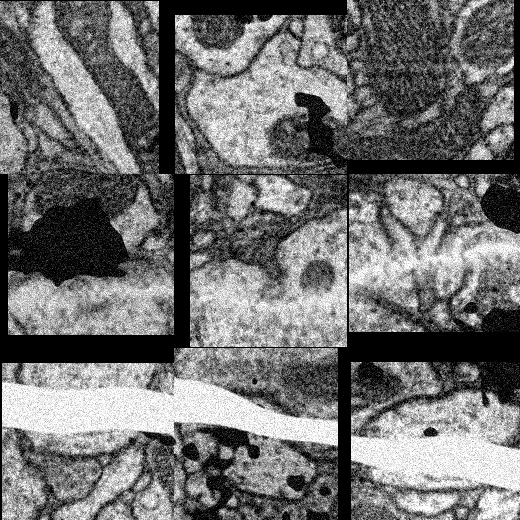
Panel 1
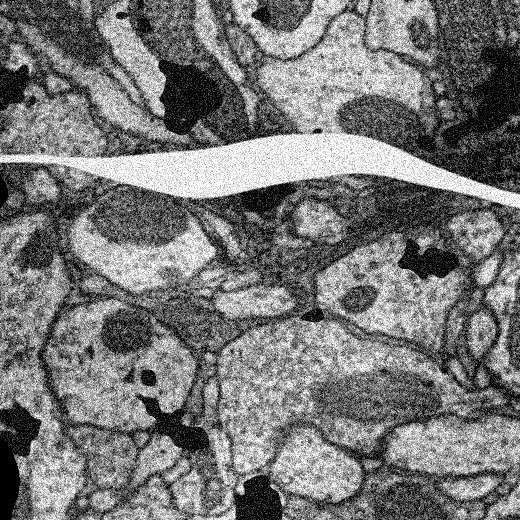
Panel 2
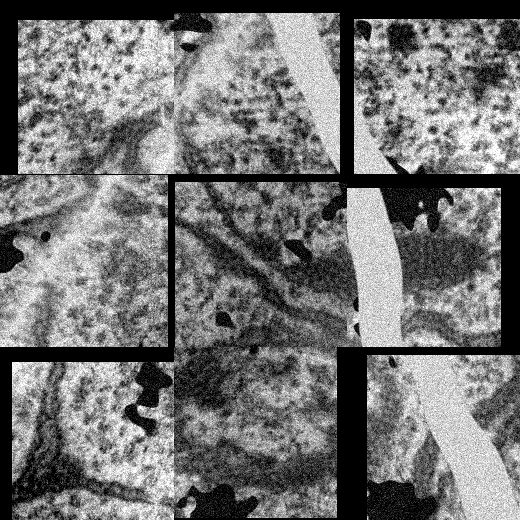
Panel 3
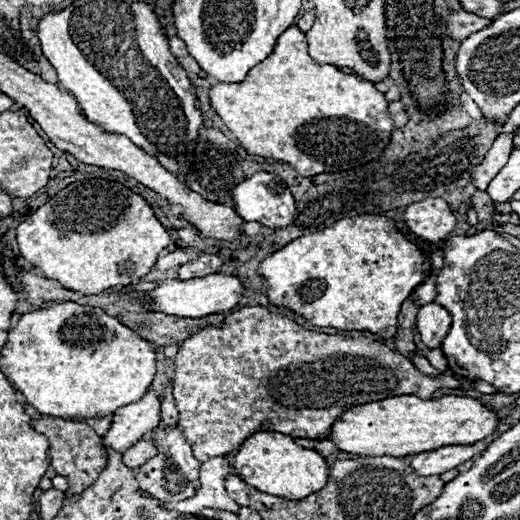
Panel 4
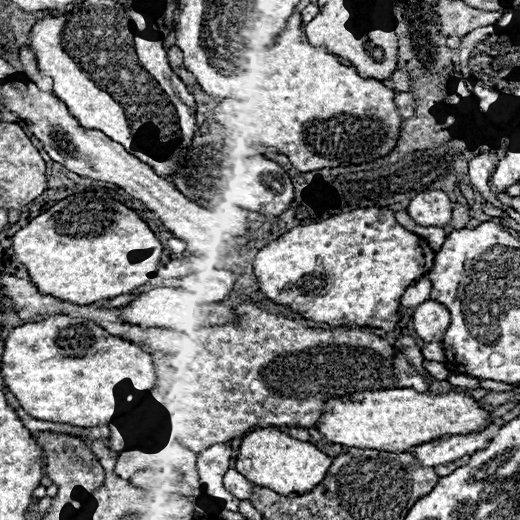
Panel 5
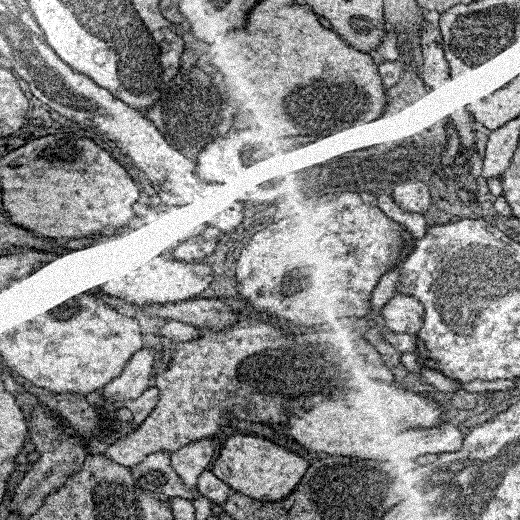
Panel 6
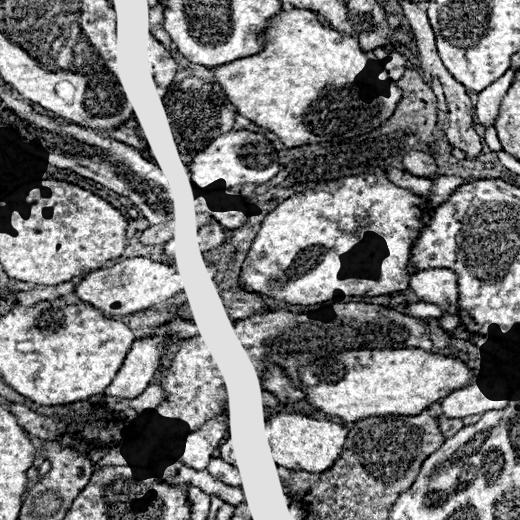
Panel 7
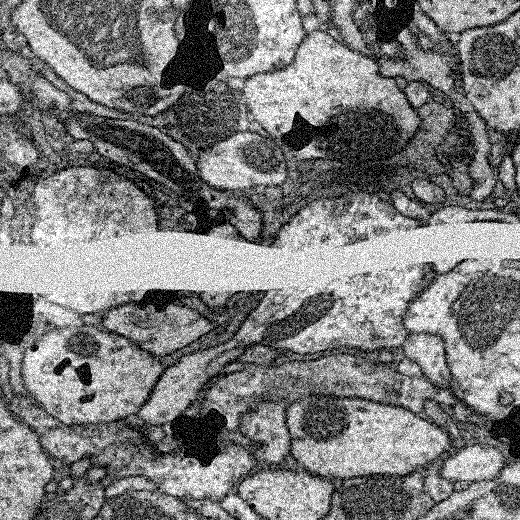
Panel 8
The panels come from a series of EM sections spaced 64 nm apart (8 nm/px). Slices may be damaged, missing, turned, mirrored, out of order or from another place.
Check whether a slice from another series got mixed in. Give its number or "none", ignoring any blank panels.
3

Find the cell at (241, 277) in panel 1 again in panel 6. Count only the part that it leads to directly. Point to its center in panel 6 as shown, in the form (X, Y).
(152, 280)

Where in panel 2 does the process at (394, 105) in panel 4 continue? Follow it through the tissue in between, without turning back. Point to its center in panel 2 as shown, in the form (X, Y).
(445, 109)

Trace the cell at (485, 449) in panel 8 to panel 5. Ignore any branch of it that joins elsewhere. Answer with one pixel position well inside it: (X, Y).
(449, 449)

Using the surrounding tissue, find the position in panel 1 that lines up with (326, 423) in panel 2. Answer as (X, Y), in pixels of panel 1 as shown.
(282, 404)

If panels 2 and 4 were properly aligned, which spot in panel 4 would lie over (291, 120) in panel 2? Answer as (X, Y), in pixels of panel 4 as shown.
(237, 143)

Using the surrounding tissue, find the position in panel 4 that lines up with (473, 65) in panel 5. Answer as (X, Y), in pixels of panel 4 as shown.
(472, 70)

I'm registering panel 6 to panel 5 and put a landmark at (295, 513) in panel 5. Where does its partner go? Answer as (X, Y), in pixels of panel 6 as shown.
(266, 516)

